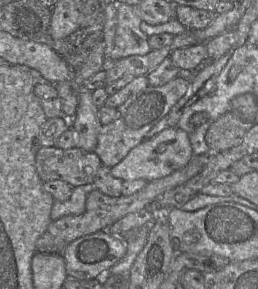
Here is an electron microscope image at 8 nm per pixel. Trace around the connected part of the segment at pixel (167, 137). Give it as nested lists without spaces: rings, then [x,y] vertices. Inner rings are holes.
[[[169,127],[154,137],[144,139],[140,144],[132,148],[118,164],[111,167],[111,174],[123,181],[144,179],[150,182],[182,169],[193,156],[189,134],[179,127]]]

